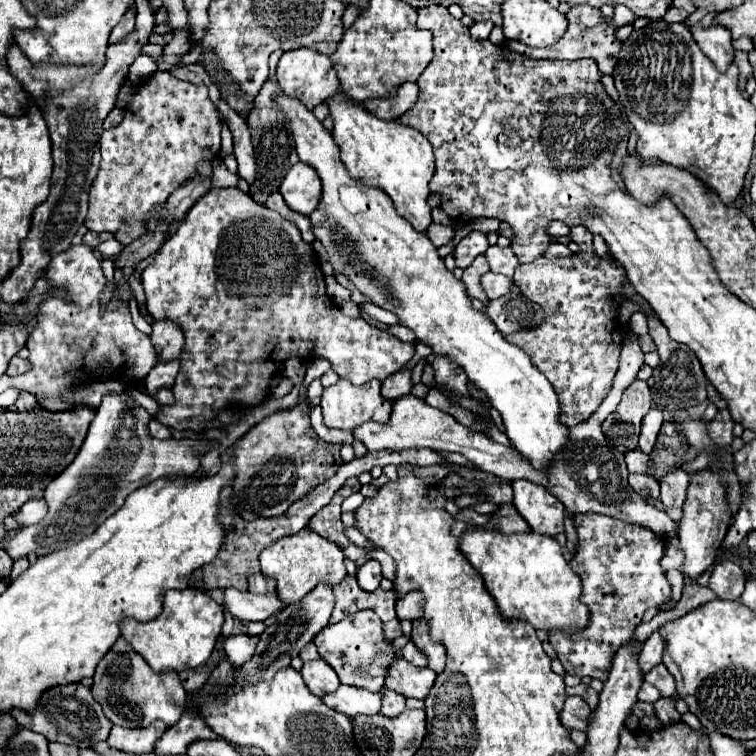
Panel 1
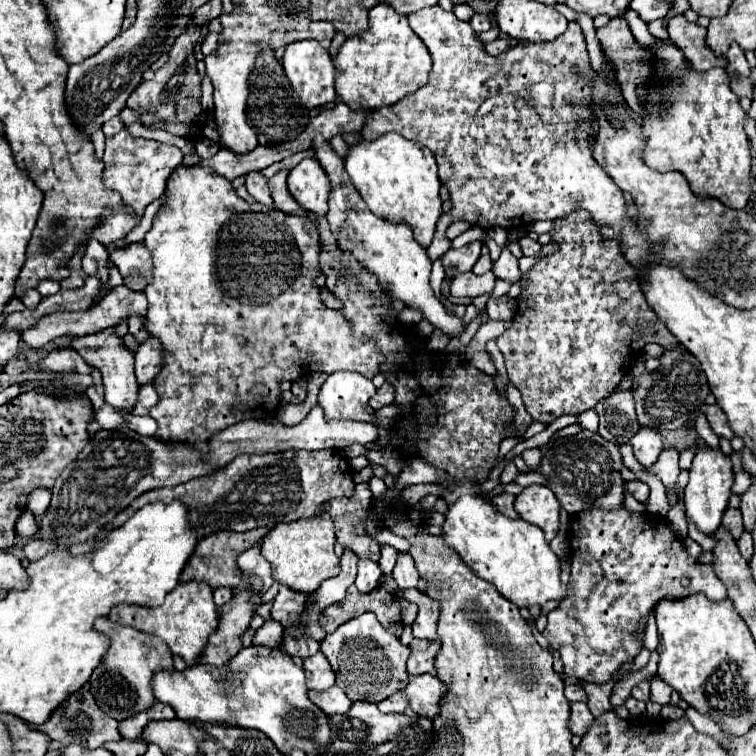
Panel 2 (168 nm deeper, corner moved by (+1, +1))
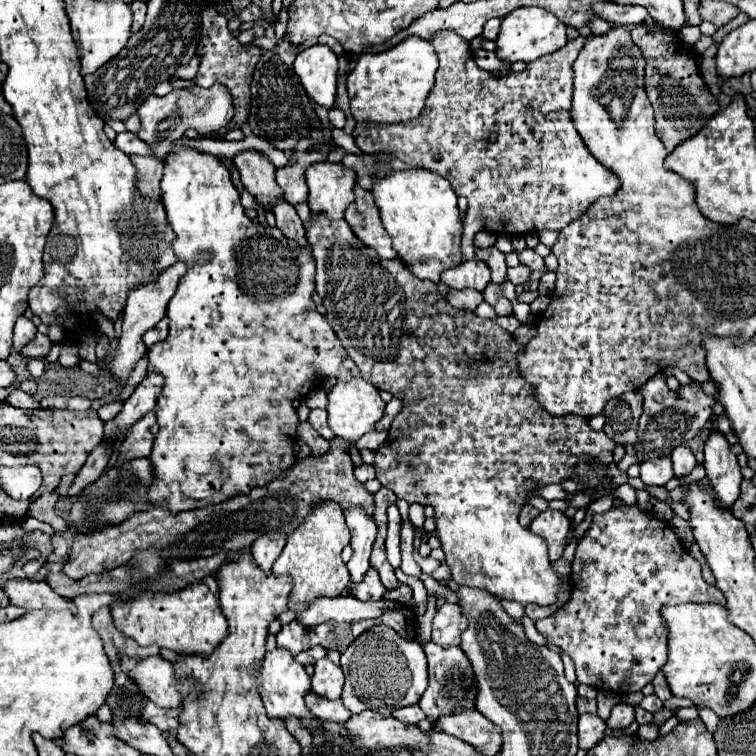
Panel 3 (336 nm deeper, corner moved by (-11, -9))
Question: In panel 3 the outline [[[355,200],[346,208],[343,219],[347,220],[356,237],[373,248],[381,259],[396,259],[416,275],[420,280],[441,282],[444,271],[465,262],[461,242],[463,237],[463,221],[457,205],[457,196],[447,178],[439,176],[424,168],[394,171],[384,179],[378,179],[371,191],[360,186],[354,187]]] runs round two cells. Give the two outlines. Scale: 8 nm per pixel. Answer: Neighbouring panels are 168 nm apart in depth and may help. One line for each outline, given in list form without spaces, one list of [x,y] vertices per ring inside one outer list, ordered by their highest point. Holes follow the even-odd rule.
[[[424,168],[394,171],[384,179],[378,179],[373,184],[372,195],[378,206],[382,225],[393,241],[393,248],[398,253],[399,260],[420,280],[441,282],[444,271],[465,262],[461,242],[463,237],[463,221],[457,205],[457,196],[447,178],[439,176]]]
[[[360,186],[354,187],[355,200],[346,208],[343,219],[347,220],[356,237],[373,248],[381,259],[396,259],[398,253],[393,248],[393,241],[382,225],[380,213],[372,191]]]

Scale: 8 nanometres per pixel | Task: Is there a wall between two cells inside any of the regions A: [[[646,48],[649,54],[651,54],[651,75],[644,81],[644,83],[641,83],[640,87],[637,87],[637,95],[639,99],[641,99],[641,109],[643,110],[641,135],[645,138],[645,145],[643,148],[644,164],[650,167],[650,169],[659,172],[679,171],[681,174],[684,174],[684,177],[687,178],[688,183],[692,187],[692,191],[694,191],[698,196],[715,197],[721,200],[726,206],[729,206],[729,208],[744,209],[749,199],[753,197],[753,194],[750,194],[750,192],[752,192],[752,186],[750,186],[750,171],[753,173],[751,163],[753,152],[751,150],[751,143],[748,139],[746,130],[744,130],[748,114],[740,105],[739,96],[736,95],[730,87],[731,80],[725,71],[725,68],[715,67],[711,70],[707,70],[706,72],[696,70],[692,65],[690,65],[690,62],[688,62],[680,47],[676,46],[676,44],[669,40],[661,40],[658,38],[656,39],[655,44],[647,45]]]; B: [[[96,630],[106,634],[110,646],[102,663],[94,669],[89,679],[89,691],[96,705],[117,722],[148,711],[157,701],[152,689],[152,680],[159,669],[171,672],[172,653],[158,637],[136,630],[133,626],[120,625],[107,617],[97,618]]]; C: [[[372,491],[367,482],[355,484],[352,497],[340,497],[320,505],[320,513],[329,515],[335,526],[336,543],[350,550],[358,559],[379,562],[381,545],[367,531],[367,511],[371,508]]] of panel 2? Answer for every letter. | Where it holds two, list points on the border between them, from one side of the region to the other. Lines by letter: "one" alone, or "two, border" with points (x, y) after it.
A: one
B: one
C: one

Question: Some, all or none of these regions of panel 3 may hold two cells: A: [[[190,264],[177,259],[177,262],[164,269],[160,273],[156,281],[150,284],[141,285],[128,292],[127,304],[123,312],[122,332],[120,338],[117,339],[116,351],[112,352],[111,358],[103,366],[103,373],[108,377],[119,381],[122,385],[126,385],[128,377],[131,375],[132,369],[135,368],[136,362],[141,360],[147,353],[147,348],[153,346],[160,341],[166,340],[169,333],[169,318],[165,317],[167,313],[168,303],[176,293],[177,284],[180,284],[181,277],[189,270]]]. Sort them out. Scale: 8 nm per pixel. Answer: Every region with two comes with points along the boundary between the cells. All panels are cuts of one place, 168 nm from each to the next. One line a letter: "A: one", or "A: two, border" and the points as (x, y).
A: two, border (165, 317), (143, 335), (142, 341), (147, 347)

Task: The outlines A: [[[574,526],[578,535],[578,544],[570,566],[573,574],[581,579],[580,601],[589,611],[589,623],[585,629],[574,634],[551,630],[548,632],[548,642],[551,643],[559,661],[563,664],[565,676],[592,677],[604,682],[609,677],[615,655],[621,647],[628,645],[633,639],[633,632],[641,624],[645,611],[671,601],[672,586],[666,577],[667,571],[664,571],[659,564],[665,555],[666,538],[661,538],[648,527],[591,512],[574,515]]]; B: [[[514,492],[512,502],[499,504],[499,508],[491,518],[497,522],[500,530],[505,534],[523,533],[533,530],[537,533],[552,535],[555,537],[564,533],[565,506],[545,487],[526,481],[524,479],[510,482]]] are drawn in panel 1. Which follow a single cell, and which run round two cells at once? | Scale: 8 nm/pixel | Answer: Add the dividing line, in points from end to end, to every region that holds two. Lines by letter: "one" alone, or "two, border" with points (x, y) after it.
A: one
B: two, border (512, 502), (516, 511), (530, 529)

